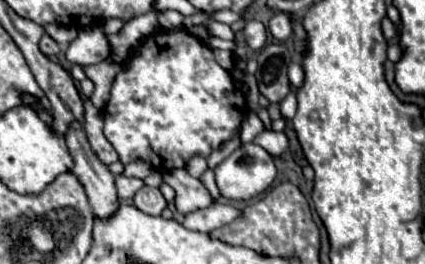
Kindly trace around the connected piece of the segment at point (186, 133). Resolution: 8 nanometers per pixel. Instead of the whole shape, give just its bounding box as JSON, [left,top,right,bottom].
[105,29,245,171]

